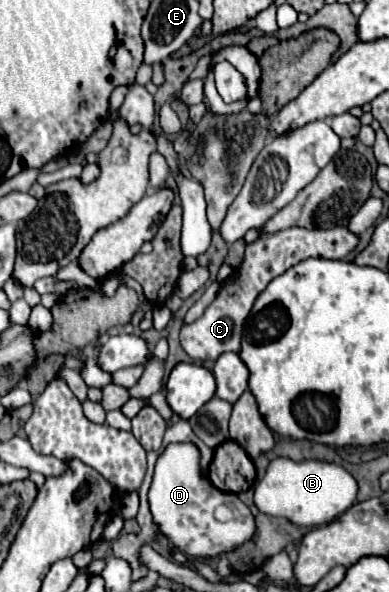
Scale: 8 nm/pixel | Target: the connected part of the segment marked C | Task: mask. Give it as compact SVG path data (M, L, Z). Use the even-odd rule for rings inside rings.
M291 226L279 232L259 232L259 238L253 244L247 244L245 258L237 270L221 284L215 300L207 306L201 318L181 328L181 346L195 360L217 360L223 352L241 352L241 336L245 320L257 300L257 296L267 288L267 284L287 272L291 266L299 264L305 258L345 258L359 244L359 236L353 234L347 226L335 228L299 228Z

